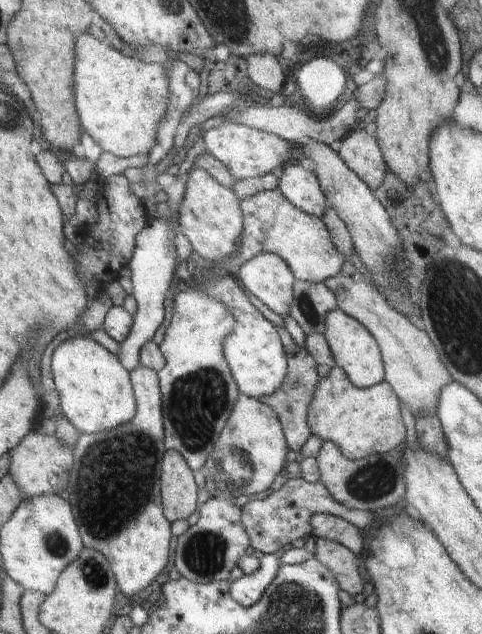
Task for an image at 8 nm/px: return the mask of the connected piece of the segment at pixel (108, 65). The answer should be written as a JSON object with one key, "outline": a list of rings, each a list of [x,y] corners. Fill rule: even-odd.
{"outline":[[[85,32],[77,44],[76,93],[81,121],[102,146],[119,157],[151,153],[172,103],[171,75],[163,65],[143,63]]]}

